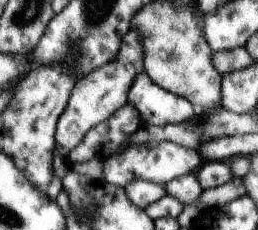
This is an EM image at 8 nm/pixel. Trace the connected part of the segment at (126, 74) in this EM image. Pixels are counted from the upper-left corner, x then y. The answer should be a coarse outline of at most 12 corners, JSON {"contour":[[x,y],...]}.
{"contour":[[129,30],[114,60],[76,79],[55,124],[60,156],[127,103],[142,38]]}

